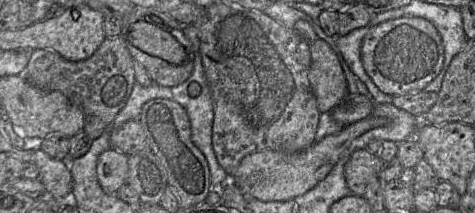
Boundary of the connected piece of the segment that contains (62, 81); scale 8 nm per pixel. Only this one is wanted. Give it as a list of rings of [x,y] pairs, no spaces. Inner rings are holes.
[[[106,37],[95,53],[81,61],[69,61],[49,49],[30,52],[24,76],[34,86],[63,93],[85,115],[100,117],[108,126],[125,106],[134,86],[133,58],[123,37]]]

